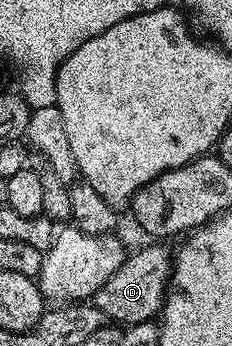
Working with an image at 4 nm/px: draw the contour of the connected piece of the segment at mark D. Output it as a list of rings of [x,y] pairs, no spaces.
[[[152,242],[149,248],[140,248],[136,253],[125,255],[122,266],[106,278],[106,282],[94,293],[94,305],[102,314],[112,322],[120,326],[129,324],[141,324],[147,320],[155,321],[159,317],[163,307],[164,298],[170,287],[170,252],[163,248],[163,243]]]

